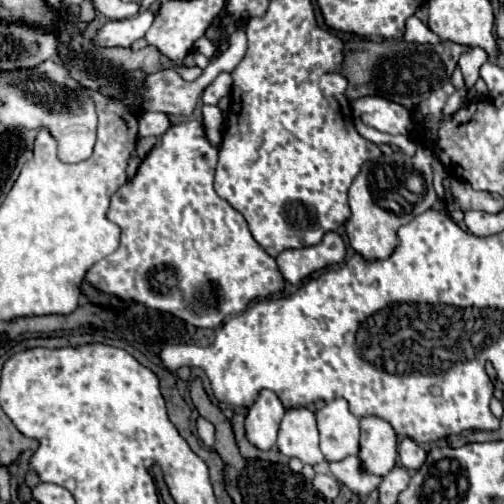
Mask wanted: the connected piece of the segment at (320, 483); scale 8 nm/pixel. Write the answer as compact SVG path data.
M317 474L313 478L313 486L329 500L335 500L339 496L339 492L341 492L341 484L329 474Z

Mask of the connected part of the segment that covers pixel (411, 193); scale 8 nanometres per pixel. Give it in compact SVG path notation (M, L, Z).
M417 146L417 152L413 156L393 152L391 156L379 156L365 162L349 188L351 218L345 224L345 232L351 248L363 254L367 260L389 256L399 244L397 230L425 210L433 208L435 202L437 194L433 188L431 168L427 166L425 146Z

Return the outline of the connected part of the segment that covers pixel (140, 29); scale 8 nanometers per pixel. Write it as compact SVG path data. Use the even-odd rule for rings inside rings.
M149 10L139 12L127 20L109 20L95 34L95 46L99 48L129 48L135 40L143 38L153 22L153 14Z

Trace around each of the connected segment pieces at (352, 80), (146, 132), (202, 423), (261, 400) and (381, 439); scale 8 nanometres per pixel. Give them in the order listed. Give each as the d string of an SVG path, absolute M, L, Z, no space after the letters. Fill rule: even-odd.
M403 40L347 42L343 64L343 74L349 80L347 96L349 100L357 100L369 94L377 94L405 108L417 106L421 100L429 98L437 88L445 86L451 80L451 74L457 68L461 54L469 50L471 48L455 42L439 44L407 44Z
M143 112L139 120L139 136L161 136L171 126L169 116L161 112Z
M199 416L197 418L197 432L199 432L199 438L203 440L203 444L207 448L213 448L213 444L215 444L215 428L213 428L213 424Z
M261 390L255 402L249 406L245 418L245 430L251 444L261 450L271 450L277 440L277 428L285 408L275 392Z
M375 416L361 418L361 442L357 458L361 460L361 468L375 476L383 476L395 466L397 434L385 420Z

